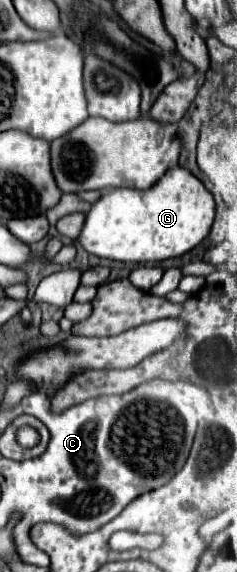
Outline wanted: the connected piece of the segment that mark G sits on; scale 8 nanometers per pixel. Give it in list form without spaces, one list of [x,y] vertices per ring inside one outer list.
[[[183,167],[171,169],[155,189],[147,189],[147,193],[139,193],[137,189],[109,189],[105,191],[97,203],[91,205],[85,225],[77,237],[77,241],[83,245],[87,253],[93,253],[103,259],[113,259],[113,261],[125,261],[125,263],[159,263],[165,259],[179,257],[187,251],[191,251],[195,245],[199,245],[211,229],[215,217],[215,201],[211,193],[205,189],[205,185],[191,175]]]

